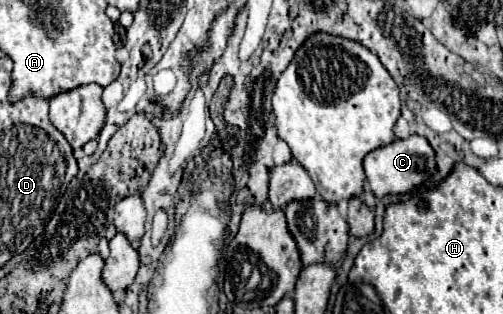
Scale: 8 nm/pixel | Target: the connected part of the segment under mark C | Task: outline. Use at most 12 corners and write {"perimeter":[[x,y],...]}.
{"perimeter":[[420,135],[364,157],[372,193],[402,195],[434,171]]}

